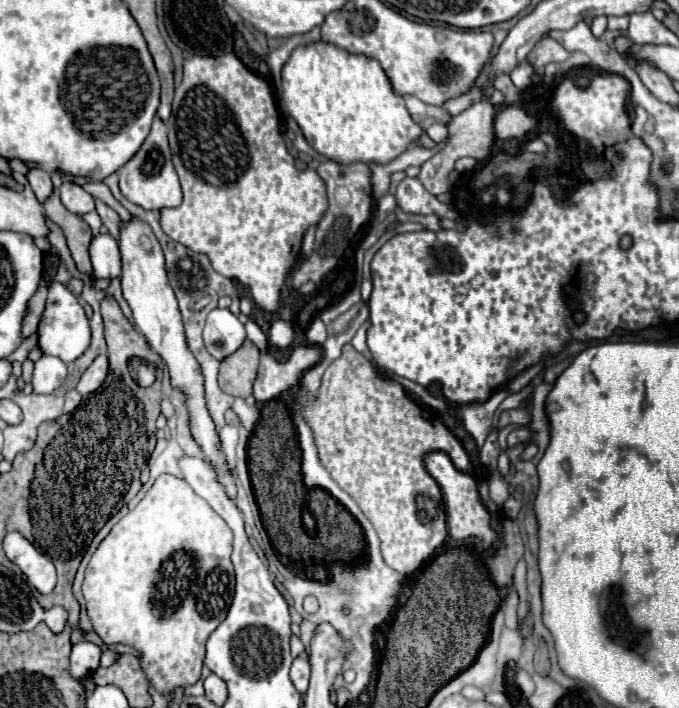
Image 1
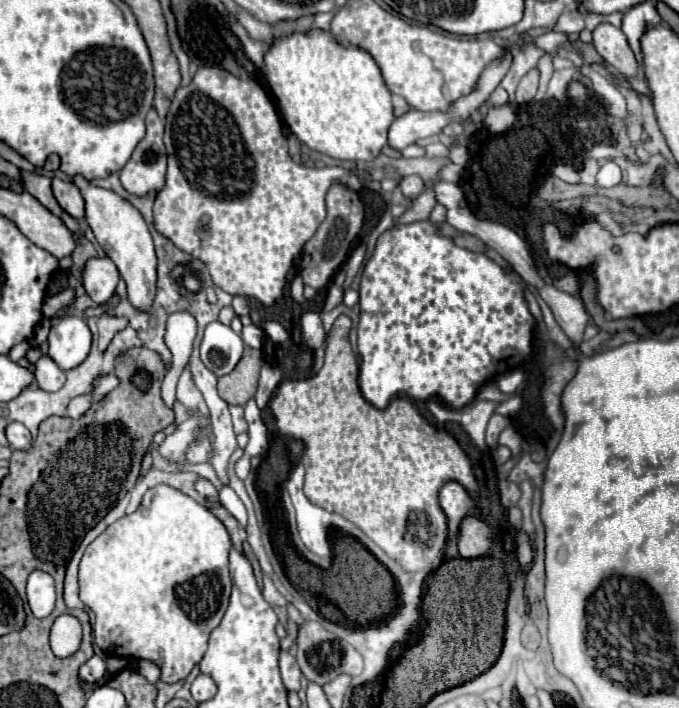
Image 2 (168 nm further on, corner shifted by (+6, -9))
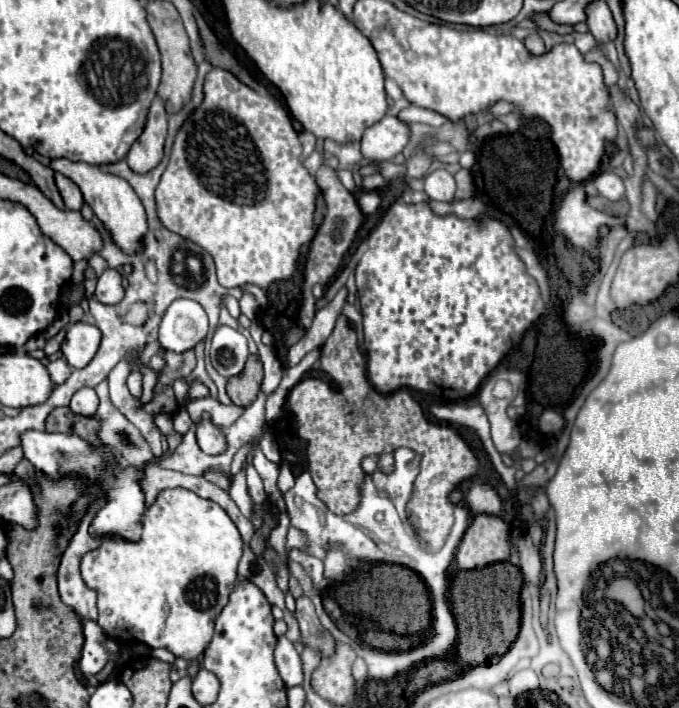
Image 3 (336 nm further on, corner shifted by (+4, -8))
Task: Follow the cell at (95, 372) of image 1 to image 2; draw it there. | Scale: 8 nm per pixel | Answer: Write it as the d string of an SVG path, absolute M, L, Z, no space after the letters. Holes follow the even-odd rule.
M108 373L108 375L104 375L104 377L100 377L96 383L94 383L94 391L92 391L92 397L94 397L94 401L100 401L108 391L112 391L114 387L118 387L118 377L116 375L112 375L112 373Z

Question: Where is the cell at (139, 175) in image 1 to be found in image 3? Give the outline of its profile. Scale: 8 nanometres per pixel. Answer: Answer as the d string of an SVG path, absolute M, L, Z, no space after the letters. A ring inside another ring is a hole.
M154 98L152 106L150 106L146 128L144 128L142 136L132 144L132 148L126 156L126 162L132 172L148 174L162 162L166 124L168 124L168 114L164 110L164 102L160 98Z

